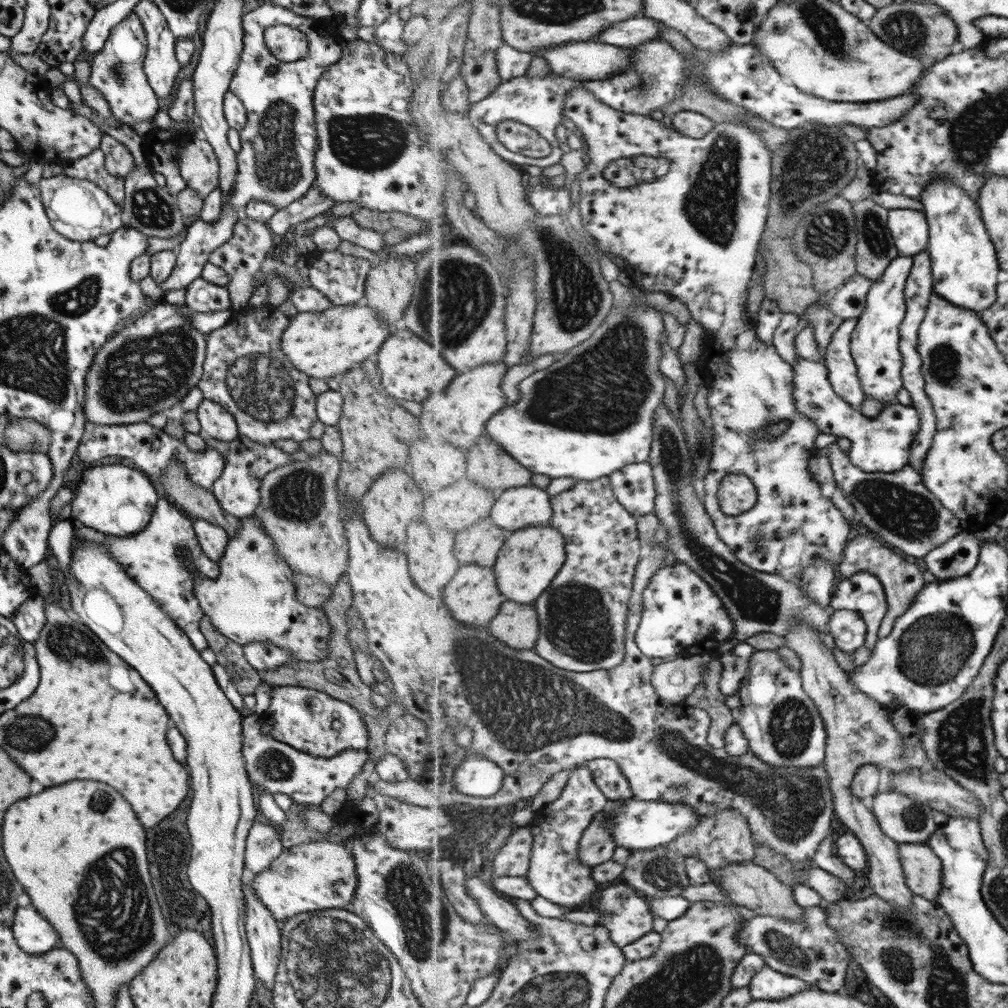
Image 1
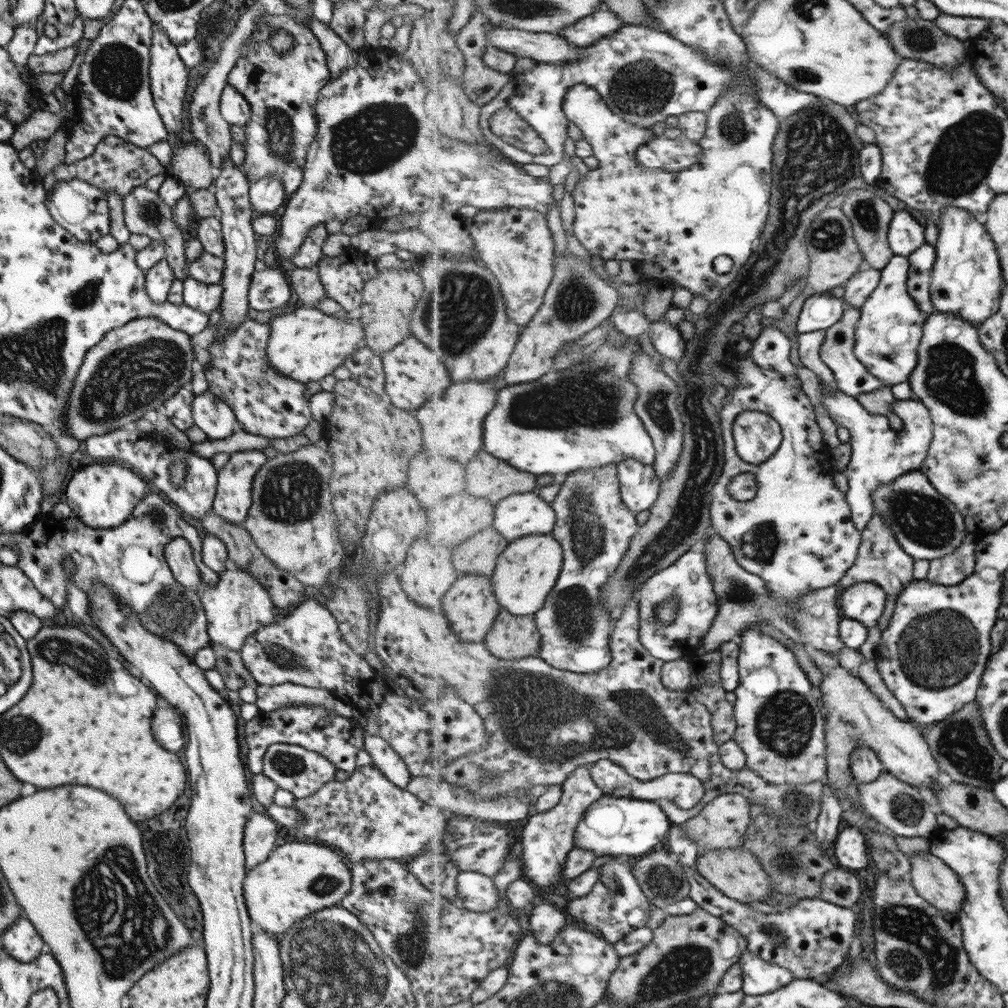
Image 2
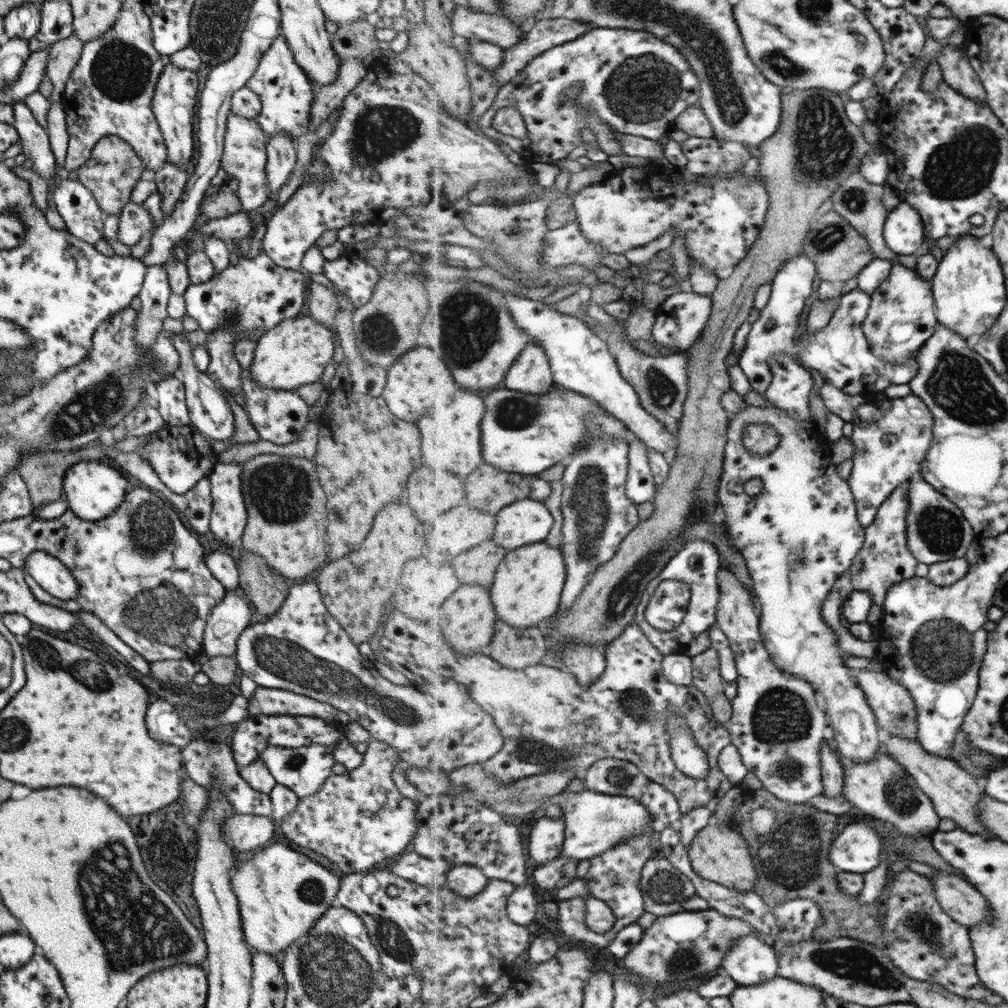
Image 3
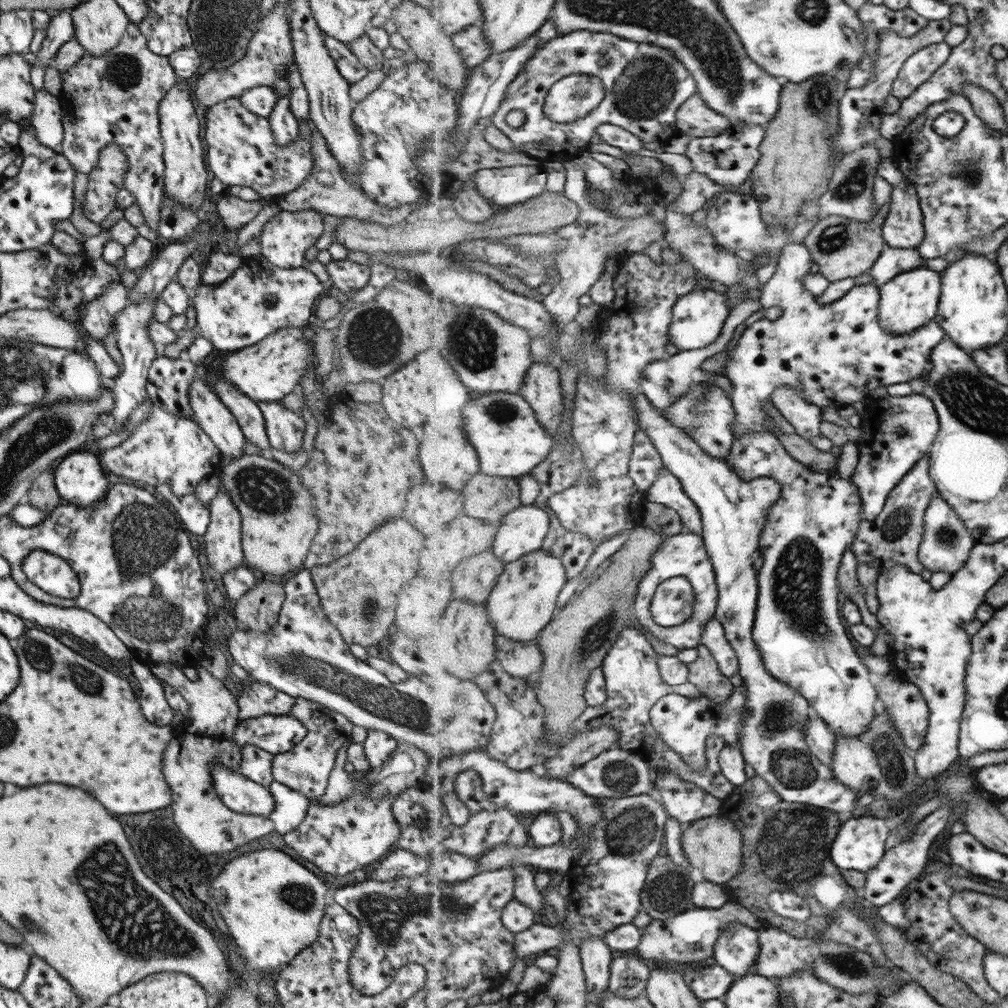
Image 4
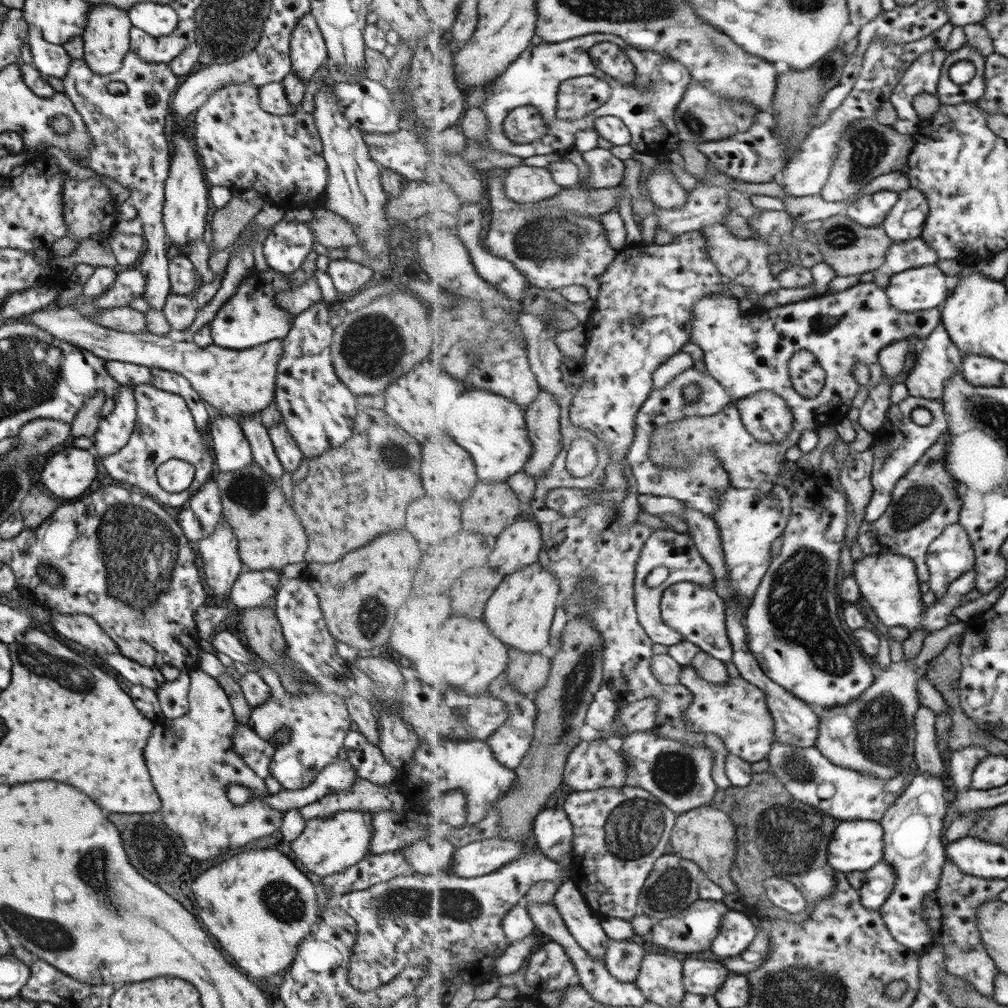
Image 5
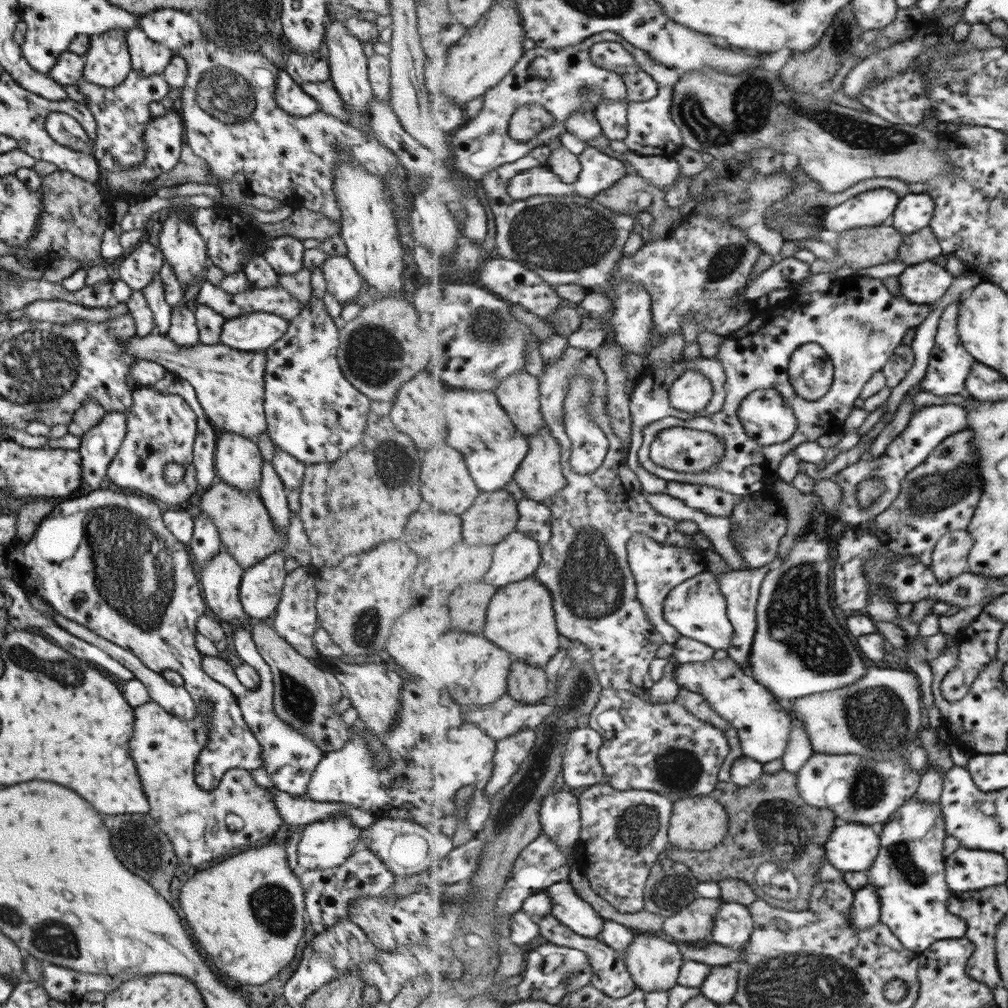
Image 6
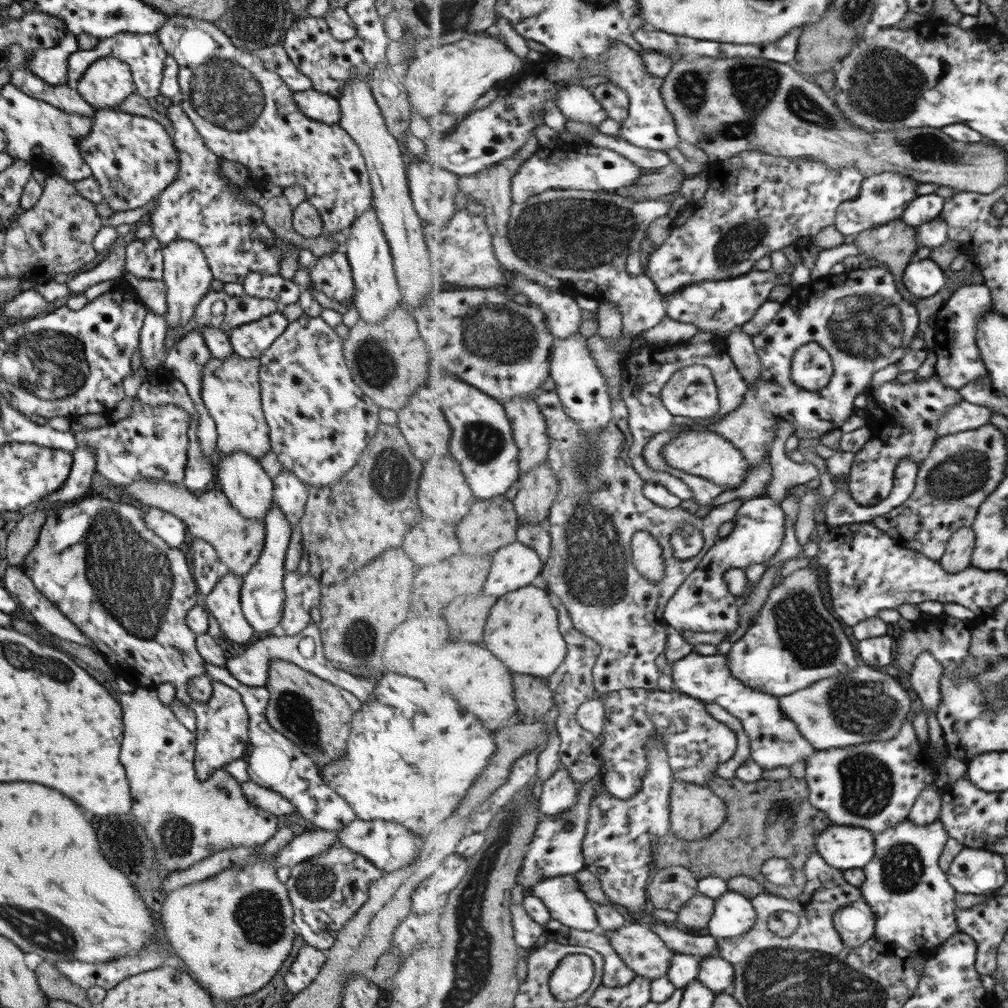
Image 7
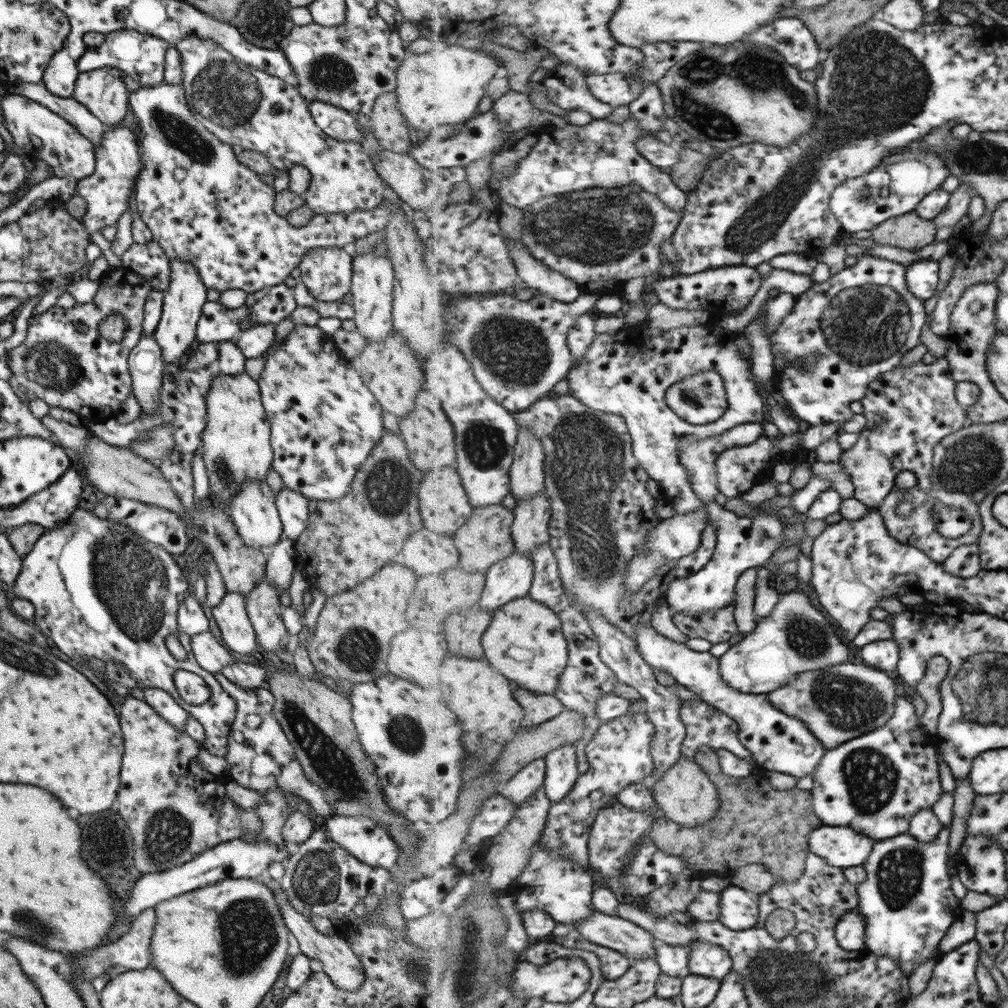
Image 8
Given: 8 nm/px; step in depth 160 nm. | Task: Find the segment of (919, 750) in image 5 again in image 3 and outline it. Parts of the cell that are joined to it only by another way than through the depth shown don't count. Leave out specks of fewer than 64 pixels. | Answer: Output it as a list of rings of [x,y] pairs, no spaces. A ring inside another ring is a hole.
[[[884,669],[860,670],[857,681],[866,692],[867,702],[870,703],[877,717],[878,724],[883,730],[896,737],[918,738],[916,700],[906,686],[895,682]]]

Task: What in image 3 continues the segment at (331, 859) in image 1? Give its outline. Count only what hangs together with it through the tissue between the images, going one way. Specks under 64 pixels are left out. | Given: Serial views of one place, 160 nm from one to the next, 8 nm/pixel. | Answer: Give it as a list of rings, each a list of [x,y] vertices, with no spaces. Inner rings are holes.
[[[281,842],[236,865],[231,875],[229,884],[236,897],[249,952],[251,955],[263,952],[269,956],[285,952],[294,940],[306,934],[327,908],[334,905],[340,880],[331,870]]]

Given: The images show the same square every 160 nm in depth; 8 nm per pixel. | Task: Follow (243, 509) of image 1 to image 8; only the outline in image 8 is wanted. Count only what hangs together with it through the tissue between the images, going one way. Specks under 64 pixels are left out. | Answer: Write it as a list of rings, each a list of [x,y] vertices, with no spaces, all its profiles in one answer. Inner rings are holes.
[[[226,591],[221,600],[211,607],[211,615],[220,630],[221,640],[228,650],[258,657],[256,636],[244,608],[244,597],[239,593]]]

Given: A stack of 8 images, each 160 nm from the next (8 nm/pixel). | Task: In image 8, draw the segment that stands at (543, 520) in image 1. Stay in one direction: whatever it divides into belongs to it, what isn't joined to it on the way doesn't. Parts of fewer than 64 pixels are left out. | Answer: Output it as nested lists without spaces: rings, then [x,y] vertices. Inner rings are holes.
[[[515,550],[511,556],[489,568],[481,606],[493,612],[512,600],[522,599],[530,594],[534,576],[535,563],[532,557]]]

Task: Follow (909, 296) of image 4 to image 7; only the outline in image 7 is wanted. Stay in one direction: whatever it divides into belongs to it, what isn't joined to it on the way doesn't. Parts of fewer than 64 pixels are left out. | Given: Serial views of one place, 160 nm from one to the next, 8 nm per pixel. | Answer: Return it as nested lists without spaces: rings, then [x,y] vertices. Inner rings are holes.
[[[927,258],[913,260],[905,269],[904,286],[917,298],[931,298],[943,290],[947,276],[941,266]]]

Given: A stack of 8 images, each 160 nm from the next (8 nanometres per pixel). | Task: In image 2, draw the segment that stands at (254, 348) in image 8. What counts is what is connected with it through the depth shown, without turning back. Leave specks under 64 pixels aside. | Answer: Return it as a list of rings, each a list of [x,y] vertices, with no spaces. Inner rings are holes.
[[[258,265],[250,276],[248,286],[248,307],[253,310],[273,310],[287,304],[291,289],[285,273],[279,269]],[[189,276],[182,281],[182,302],[199,312],[209,316],[221,299],[222,286],[218,283],[202,283]]]

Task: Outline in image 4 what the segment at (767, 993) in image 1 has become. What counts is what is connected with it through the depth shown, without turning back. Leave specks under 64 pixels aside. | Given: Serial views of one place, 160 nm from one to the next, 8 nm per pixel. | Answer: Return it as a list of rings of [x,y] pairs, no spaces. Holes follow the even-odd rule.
[[[732,922],[718,938],[715,947],[716,964],[737,978],[750,975],[759,959],[762,942],[760,931],[740,922]]]

